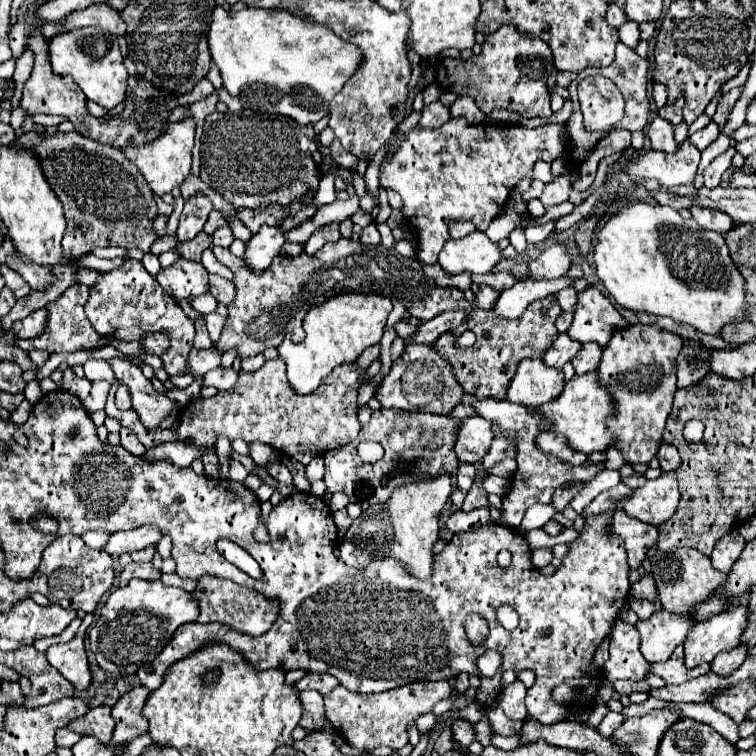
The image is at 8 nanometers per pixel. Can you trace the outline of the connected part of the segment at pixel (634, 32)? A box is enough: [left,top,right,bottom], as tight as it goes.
[618,21,640,47]

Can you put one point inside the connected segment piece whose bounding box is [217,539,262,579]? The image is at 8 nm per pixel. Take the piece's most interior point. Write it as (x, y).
(234, 554)

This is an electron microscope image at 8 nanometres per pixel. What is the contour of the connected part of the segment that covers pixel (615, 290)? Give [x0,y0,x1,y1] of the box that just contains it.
[594,201,746,335]

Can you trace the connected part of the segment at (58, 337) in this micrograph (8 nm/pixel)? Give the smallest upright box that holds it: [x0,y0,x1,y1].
[14,285,100,353]

